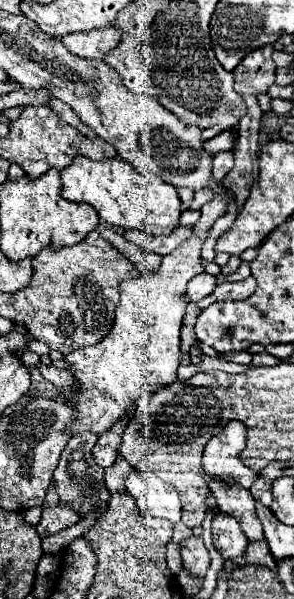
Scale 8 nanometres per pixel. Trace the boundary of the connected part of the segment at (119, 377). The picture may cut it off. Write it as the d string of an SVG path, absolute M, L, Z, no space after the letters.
M216 191L214 199L200 209L200 219L196 221L192 235L172 253L162 257L162 265L156 273L120 283L120 303L116 307L114 327L104 341L92 347L76 349L64 357L64 361L72 365L72 373L80 385L78 399L70 401L70 405L78 411L70 425L72 433L92 431L100 435L128 411L134 411L142 397L148 397L158 387L176 381L176 369L182 357L180 329L186 305L190 303L186 297L186 283L194 275L204 273L200 247L214 221L226 213L226 207L232 201L234 199L226 193Z

